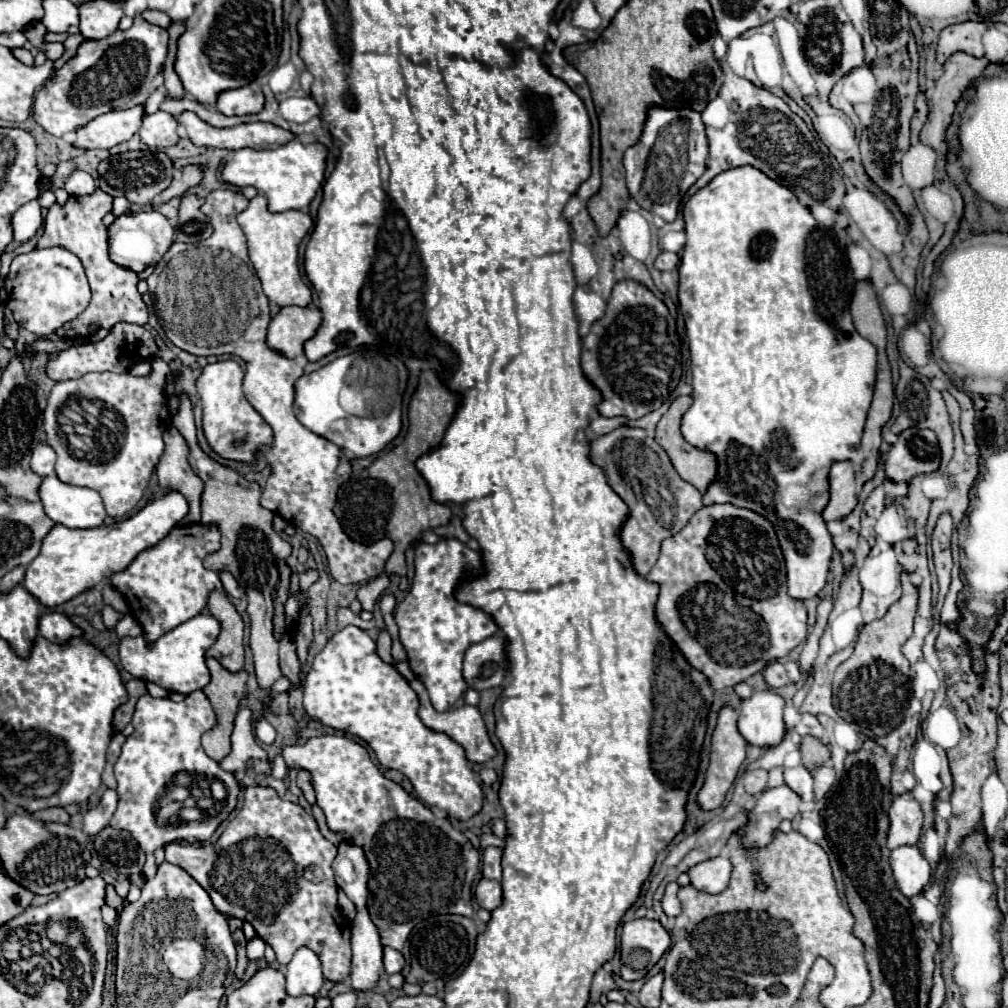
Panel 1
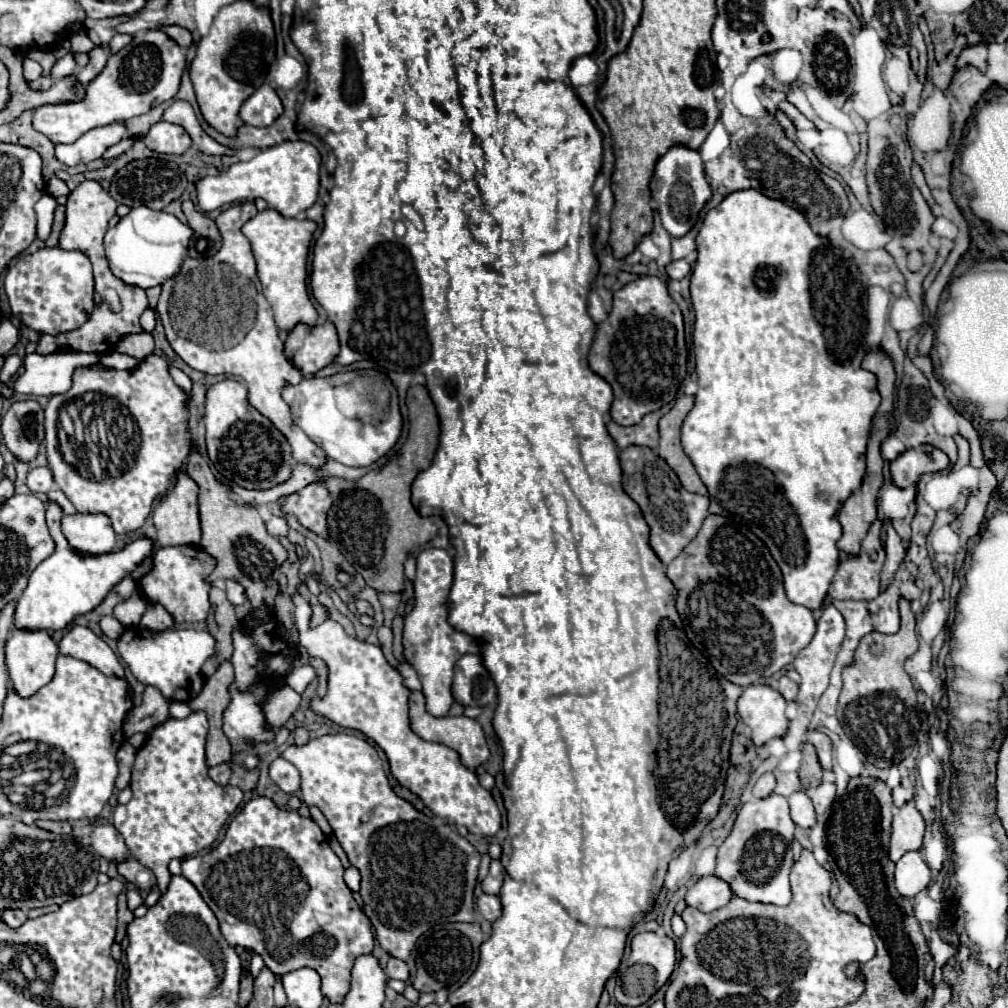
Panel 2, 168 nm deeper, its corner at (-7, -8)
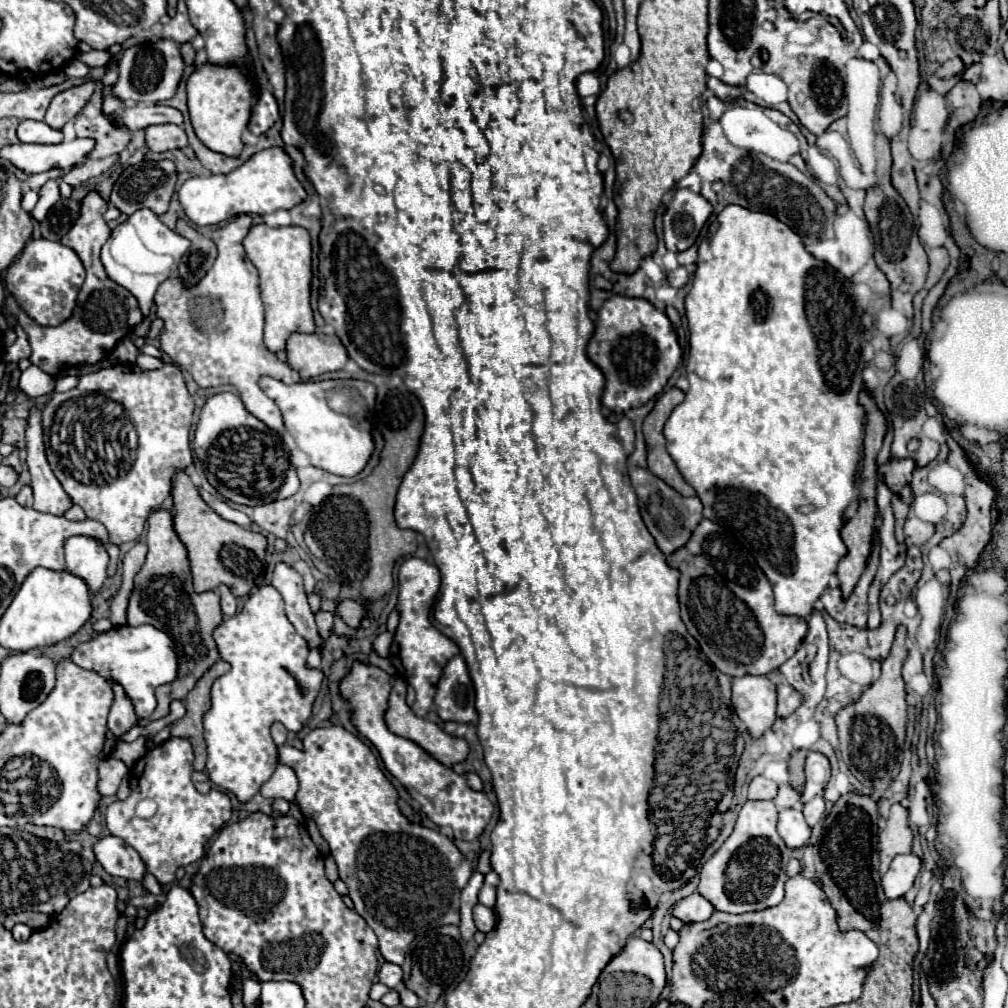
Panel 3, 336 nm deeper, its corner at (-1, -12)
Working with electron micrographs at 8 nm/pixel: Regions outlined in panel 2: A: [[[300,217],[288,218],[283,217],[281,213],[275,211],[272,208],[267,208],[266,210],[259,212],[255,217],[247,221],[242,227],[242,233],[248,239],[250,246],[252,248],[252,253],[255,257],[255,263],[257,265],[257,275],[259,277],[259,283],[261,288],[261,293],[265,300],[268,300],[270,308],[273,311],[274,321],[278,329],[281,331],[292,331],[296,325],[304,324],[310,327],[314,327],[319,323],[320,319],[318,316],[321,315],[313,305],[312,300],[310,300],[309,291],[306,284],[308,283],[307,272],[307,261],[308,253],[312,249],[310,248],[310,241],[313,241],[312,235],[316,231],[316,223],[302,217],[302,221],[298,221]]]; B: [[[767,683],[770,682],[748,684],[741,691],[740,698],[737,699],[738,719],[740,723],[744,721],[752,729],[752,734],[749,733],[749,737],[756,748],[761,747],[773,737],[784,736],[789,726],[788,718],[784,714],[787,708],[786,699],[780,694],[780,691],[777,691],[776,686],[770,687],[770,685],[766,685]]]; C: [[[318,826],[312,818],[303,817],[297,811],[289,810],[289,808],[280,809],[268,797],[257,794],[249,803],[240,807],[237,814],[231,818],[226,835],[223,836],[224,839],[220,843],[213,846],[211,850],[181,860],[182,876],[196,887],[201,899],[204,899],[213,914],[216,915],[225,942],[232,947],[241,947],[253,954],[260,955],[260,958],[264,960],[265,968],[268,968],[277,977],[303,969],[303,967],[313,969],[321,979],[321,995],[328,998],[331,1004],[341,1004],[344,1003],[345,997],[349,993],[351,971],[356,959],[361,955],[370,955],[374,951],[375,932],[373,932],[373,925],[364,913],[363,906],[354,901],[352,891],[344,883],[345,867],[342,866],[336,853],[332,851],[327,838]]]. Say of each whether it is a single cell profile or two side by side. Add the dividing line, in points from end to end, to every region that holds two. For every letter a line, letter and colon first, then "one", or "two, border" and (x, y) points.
A: one
B: one
C: one

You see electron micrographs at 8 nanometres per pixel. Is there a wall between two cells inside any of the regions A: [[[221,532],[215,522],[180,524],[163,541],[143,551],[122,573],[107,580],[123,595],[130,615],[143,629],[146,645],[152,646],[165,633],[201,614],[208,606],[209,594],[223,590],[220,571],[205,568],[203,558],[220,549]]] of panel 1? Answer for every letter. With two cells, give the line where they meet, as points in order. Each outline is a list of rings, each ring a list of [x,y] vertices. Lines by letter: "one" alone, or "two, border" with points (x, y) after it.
A: one

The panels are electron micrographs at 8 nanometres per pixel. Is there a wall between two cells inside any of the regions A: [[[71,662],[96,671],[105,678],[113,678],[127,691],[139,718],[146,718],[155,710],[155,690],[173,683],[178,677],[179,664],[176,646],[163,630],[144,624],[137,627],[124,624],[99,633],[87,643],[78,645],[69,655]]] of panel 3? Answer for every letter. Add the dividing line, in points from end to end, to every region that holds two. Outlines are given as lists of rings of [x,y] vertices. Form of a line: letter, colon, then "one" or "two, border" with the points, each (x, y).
A: one

